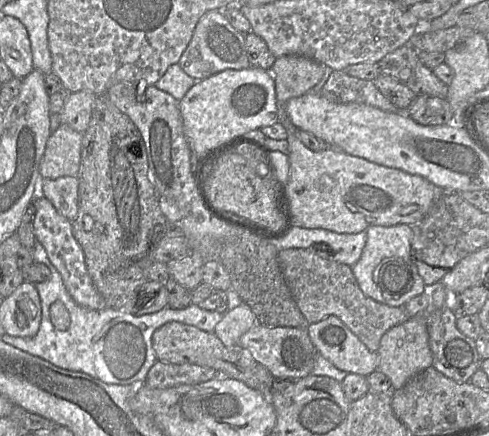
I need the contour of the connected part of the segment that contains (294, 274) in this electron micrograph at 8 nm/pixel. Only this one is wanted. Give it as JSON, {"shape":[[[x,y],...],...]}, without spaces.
{"shape":[[[289,248],[278,251],[278,264],[293,299],[308,324],[328,316],[341,320],[365,345],[377,352],[382,336],[392,327],[410,319],[404,307],[375,301],[360,289],[352,268],[329,258],[329,252],[314,248]]]}

